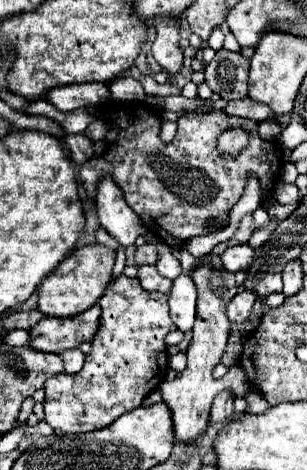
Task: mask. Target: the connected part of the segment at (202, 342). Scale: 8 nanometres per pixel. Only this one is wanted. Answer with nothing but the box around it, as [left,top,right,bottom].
[159,258,249,446]

